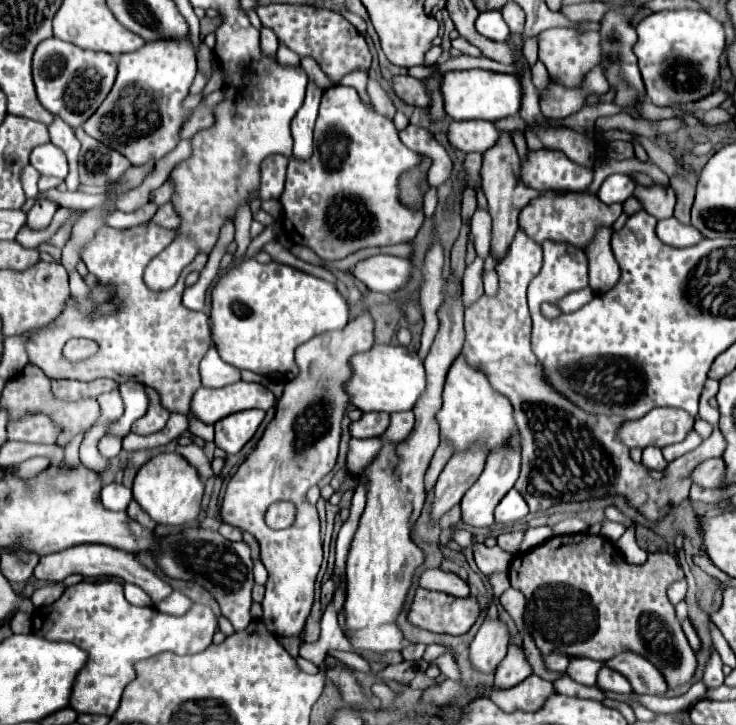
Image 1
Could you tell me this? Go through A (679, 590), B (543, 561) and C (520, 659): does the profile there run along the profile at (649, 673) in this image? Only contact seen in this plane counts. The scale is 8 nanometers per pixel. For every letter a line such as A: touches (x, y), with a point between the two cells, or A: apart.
A: apart
B: touches (647, 661)
C: apart

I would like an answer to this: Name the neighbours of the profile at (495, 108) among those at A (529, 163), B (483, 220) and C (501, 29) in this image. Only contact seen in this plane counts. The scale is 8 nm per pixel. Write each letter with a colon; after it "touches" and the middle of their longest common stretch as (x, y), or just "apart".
A: apart
B: apart
C: apart

